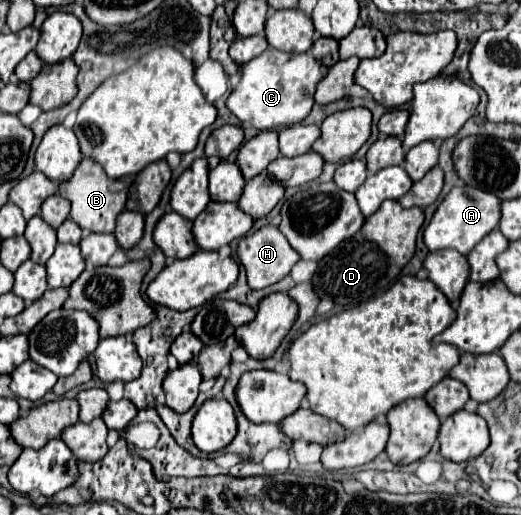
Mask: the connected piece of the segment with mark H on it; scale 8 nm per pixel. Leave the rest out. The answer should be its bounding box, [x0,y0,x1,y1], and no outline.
[237,226,299,290]

